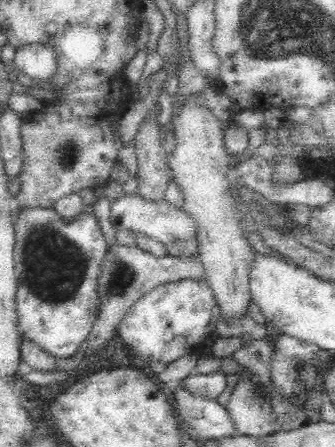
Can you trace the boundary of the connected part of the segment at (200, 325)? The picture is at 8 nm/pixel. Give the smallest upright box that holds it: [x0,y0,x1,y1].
[117,276,215,364]

